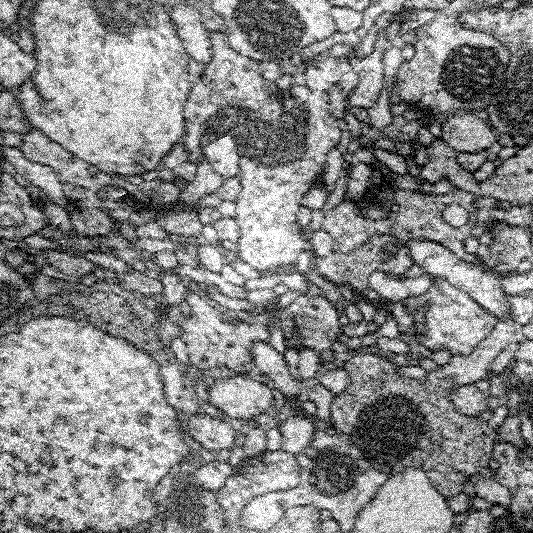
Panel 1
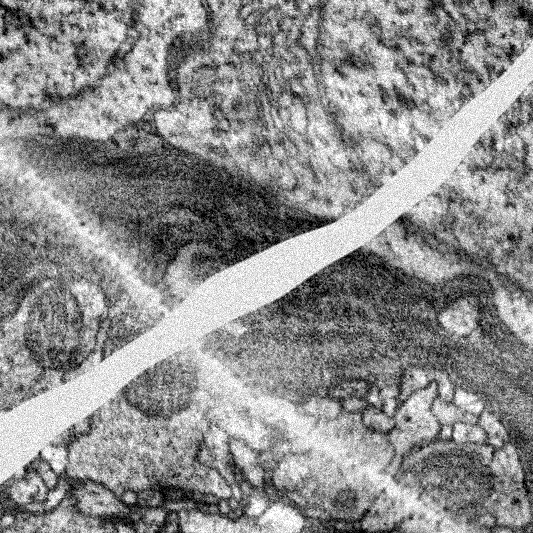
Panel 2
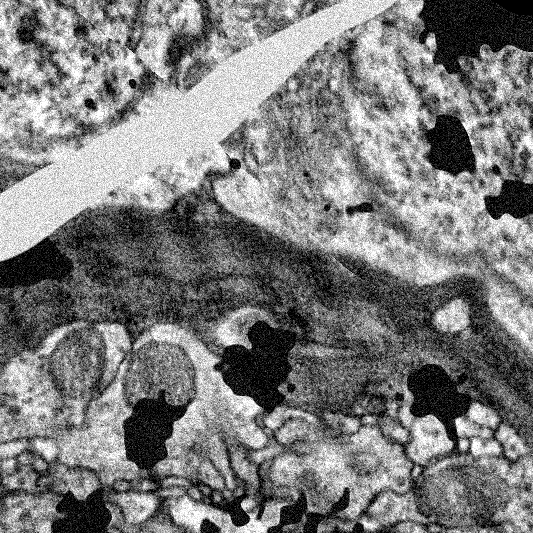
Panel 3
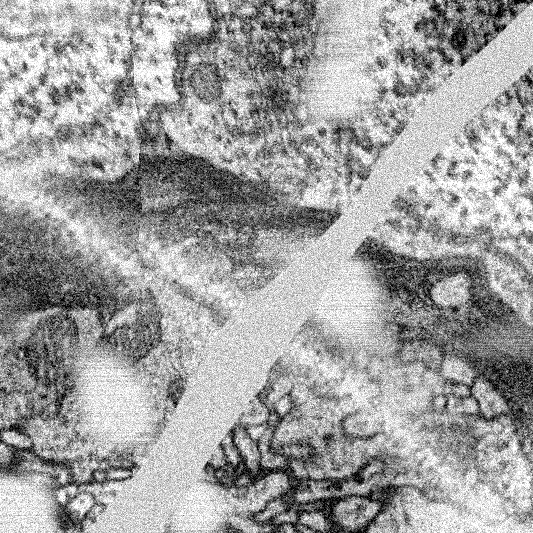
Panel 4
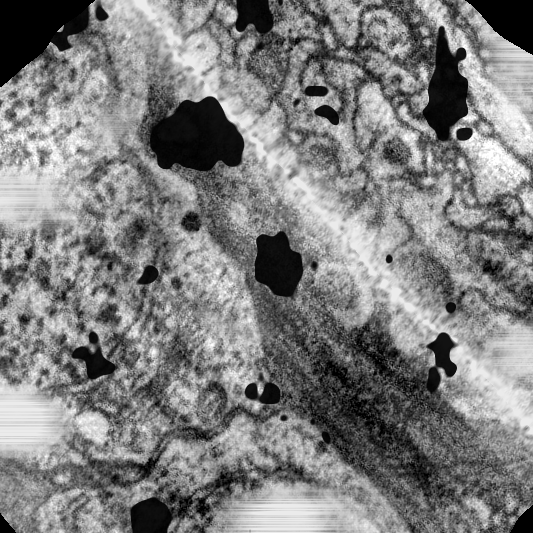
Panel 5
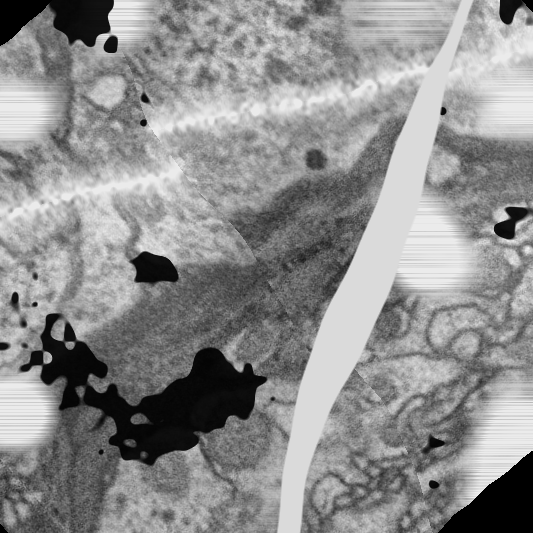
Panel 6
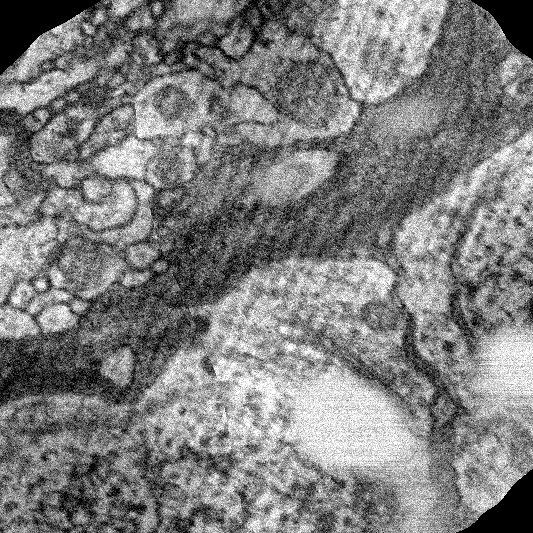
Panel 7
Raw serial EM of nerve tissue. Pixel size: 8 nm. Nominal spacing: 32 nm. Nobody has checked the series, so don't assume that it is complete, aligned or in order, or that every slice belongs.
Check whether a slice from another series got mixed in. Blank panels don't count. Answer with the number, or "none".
1

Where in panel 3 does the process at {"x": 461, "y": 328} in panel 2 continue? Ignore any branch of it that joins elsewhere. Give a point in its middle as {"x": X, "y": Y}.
{"x": 456, "y": 316}

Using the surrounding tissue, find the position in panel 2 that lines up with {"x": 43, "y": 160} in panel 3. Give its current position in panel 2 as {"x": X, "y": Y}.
{"x": 9, "y": 136}

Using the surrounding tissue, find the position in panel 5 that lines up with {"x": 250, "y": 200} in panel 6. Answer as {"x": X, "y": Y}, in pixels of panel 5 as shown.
{"x": 238, "y": 277}

